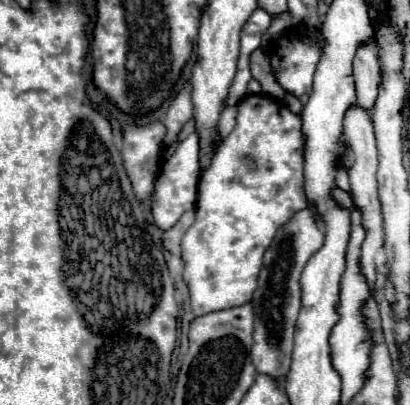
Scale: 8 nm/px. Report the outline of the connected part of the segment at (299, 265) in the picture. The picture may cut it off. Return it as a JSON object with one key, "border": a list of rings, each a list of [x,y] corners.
{"border":[[[309,207],[303,213],[297,213],[287,225],[283,225],[281,233],[275,235],[275,241],[267,249],[263,257],[263,269],[259,273],[259,285],[253,293],[253,309],[255,309],[255,333],[253,333],[253,349],[251,357],[259,373],[271,375],[277,381],[283,381],[289,369],[291,351],[293,351],[293,333],[295,321],[301,307],[301,289],[299,277],[309,261],[309,257],[323,245],[325,227],[317,219],[315,211]]]}

